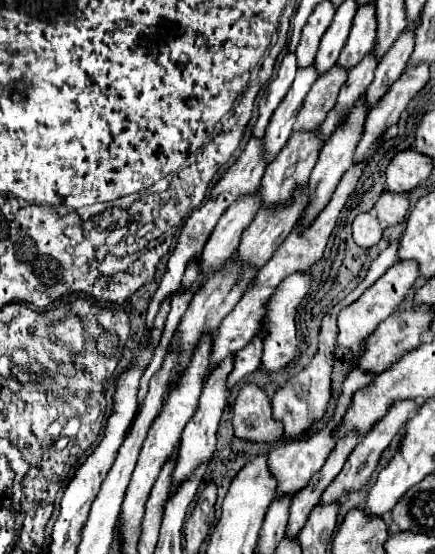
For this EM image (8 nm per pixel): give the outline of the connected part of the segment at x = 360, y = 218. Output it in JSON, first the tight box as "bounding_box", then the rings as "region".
{"bounding_box":[352,212,382,248],"region":[[[370,212],[358,214],[352,222],[352,238],[362,248],[376,246],[382,238],[382,226],[380,226],[378,218],[372,216]]]}

